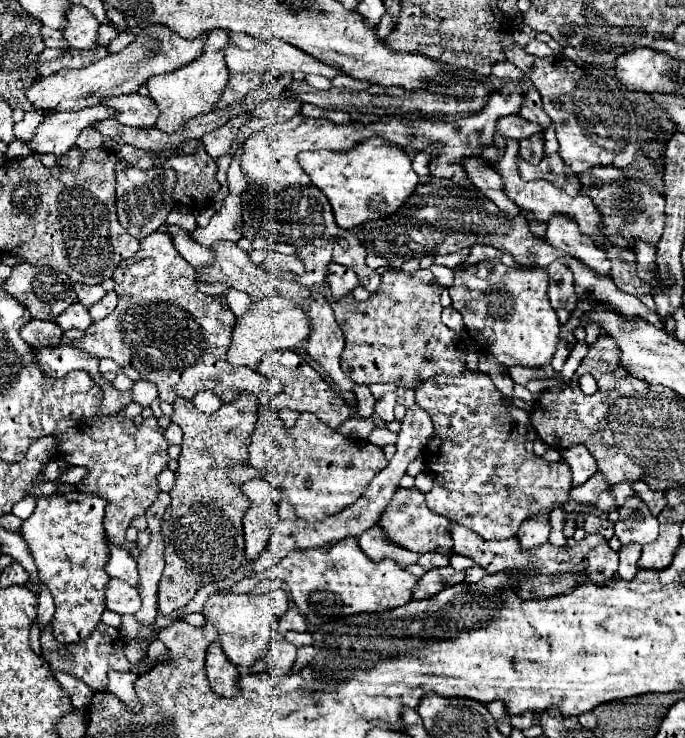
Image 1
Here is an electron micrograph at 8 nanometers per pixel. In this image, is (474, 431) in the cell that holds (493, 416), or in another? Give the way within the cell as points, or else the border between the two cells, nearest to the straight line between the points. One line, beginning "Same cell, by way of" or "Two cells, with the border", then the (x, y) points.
Same cell, by way of (483, 424)

